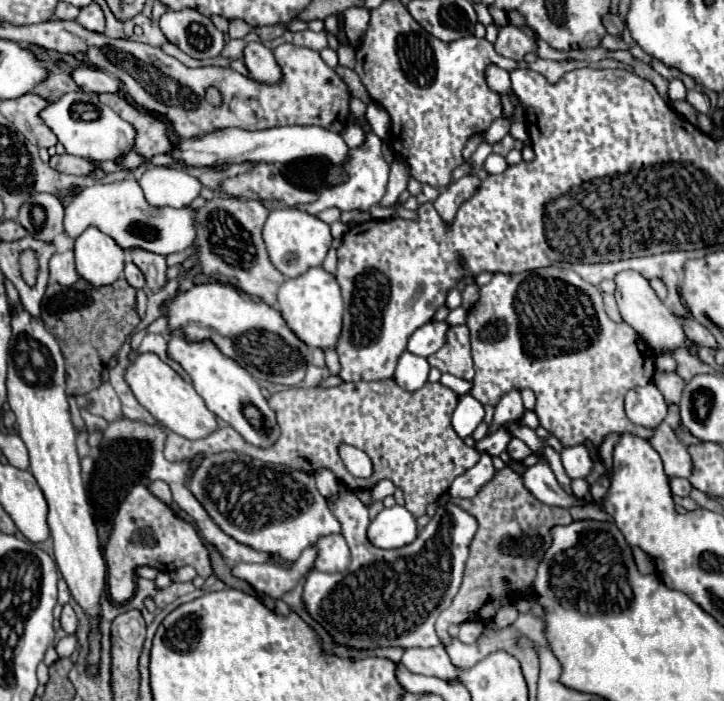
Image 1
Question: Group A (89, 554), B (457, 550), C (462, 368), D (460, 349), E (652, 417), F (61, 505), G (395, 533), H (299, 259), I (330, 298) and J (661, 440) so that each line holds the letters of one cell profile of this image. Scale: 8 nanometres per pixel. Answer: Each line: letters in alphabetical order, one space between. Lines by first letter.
A F
B
C D
E
G
H
I
J

